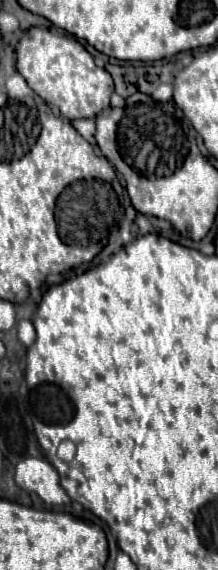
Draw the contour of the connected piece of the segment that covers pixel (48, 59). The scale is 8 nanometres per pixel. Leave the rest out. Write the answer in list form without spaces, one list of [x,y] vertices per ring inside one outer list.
[[[31,28],[19,42],[17,70],[45,102],[55,104],[69,120],[95,118],[109,106],[113,94],[111,74],[105,68],[99,68],[85,46],[71,34]]]

